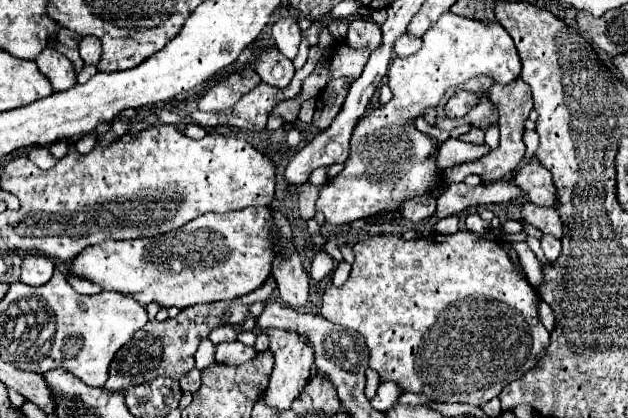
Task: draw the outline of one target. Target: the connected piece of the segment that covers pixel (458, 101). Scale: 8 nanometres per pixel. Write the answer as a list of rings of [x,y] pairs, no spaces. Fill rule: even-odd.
[[[456,91],[446,103],[446,115],[452,117],[452,119],[462,117],[462,115],[468,113],[468,109],[472,105],[476,105],[476,101],[478,101],[478,95],[474,95],[474,93],[470,93],[470,91]]]

